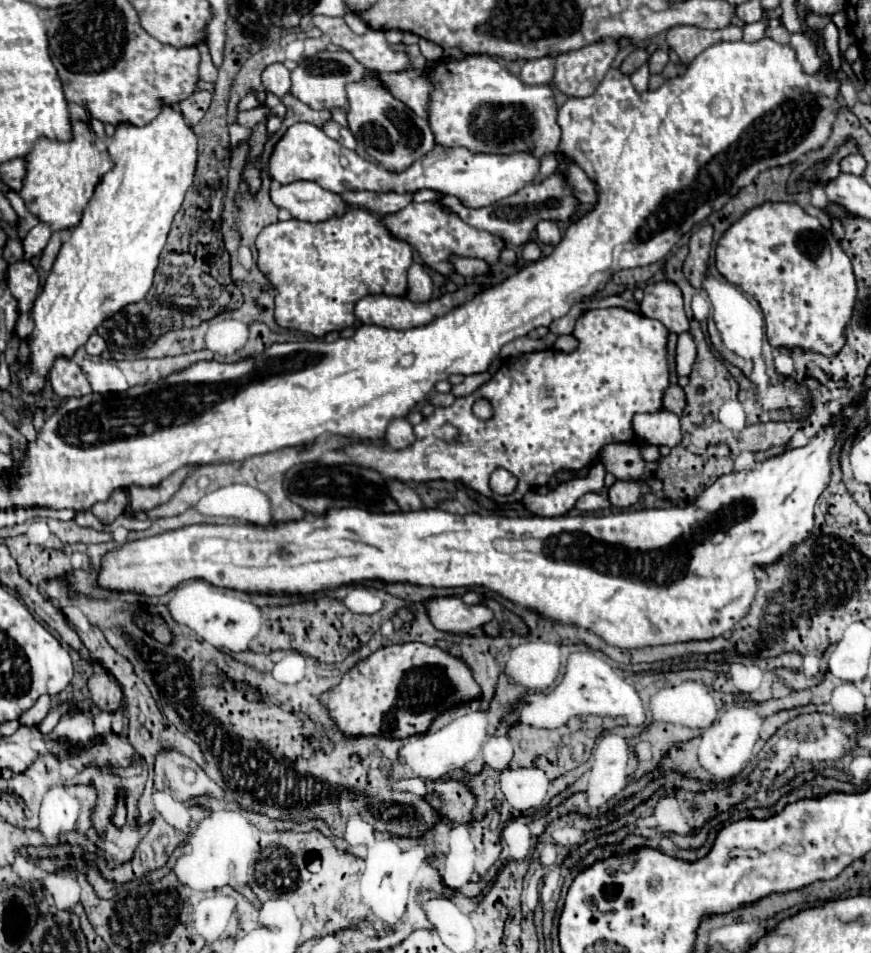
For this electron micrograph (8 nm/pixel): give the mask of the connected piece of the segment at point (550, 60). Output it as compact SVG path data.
M546 54L524 62L520 80L526 84L548 84L552 76L554 76L554 56Z

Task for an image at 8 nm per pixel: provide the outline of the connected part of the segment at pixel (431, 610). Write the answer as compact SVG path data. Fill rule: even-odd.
M436 596L424 600L430 622L444 632L468 634L472 628L492 620L492 610L486 604L464 604L458 596Z

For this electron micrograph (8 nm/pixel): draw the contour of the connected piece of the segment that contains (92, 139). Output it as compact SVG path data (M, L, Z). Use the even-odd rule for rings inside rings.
M72 122L72 140L38 140L34 152L26 156L26 180L18 192L26 208L48 224L52 230L72 228L80 222L86 204L92 198L96 184L112 168L112 160L106 150L106 142L100 140L86 122Z

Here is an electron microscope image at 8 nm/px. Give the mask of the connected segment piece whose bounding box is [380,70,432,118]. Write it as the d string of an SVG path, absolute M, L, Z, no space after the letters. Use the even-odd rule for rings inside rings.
M404 70L404 72L380 74L380 80L410 110L414 110L418 116L426 118L426 102L428 102L428 96L432 92L432 84L422 70Z

